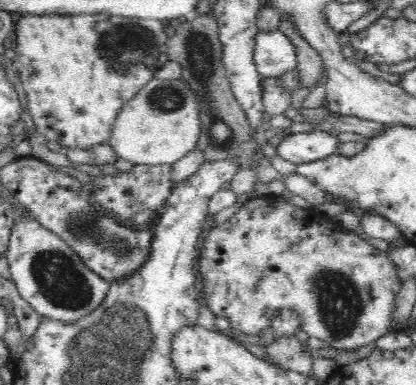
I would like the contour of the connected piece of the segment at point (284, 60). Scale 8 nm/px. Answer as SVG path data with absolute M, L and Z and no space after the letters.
M280 30L258 32L254 36L254 61L262 77L284 76L297 68L296 47Z

